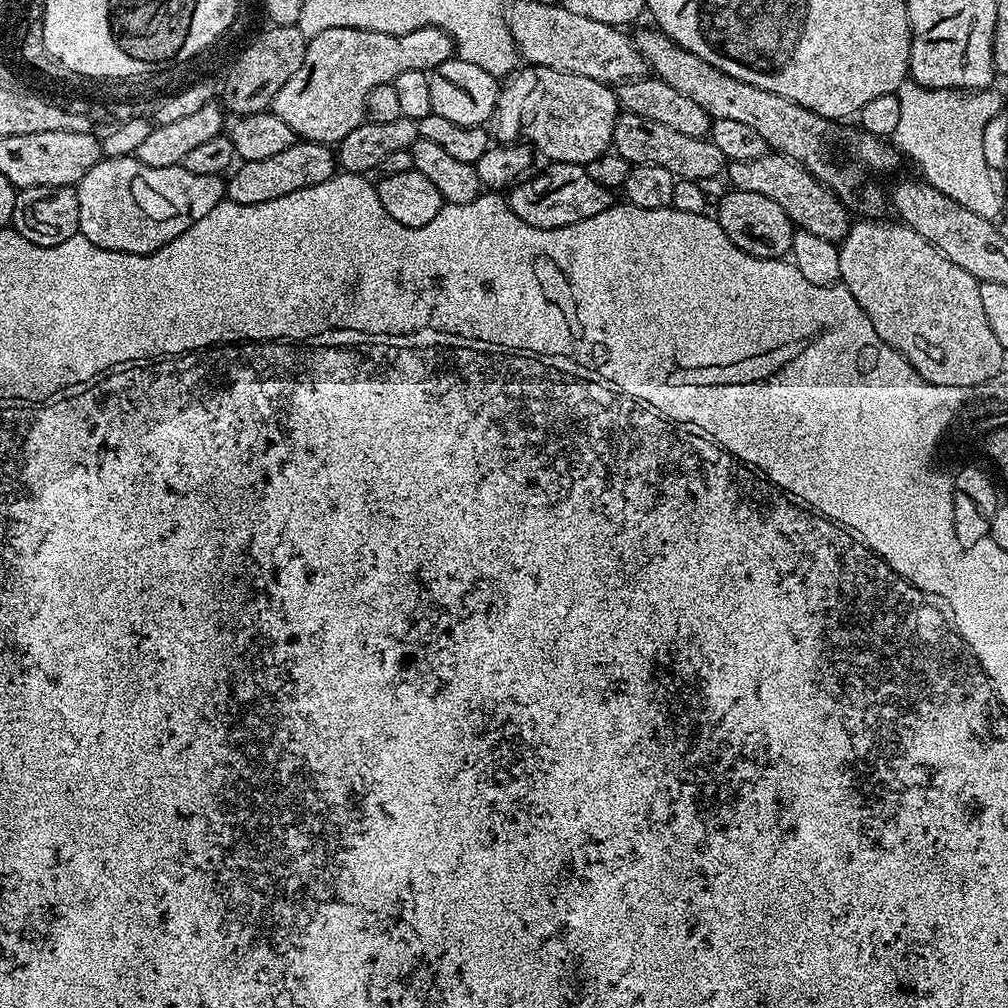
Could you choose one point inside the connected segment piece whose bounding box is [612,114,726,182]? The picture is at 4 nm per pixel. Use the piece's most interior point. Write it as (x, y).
(640, 141)

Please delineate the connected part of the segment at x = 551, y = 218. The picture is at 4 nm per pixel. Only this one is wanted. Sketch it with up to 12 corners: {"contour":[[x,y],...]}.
{"contour":[[553,161],[506,196],[536,229],[602,214],[615,193],[585,165]]}

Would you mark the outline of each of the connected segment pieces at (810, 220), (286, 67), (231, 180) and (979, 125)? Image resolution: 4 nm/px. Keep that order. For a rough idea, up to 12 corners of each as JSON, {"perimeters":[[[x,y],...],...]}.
{"perimeters":[[[770,150],[731,162],[737,192],[766,194],[799,231],[839,245],[846,205],[802,162]],[[268,26],[222,84],[233,117],[265,111],[302,66],[299,27]],[[300,140],[227,177],[227,199],[274,202],[337,175],[327,144]],[[900,85],[895,147],[927,183],[995,221],[982,130],[996,90]]]}

